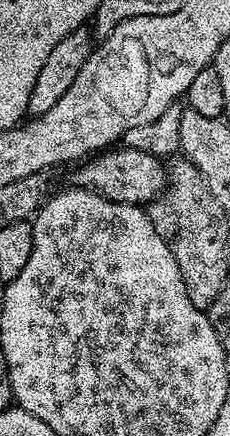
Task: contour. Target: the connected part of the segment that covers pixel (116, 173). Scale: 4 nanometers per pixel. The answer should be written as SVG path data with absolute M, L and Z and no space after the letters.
M119 145L80 162L74 168L76 169L74 186L95 191L98 195L103 195L118 203L149 205L157 196L163 194L163 189L169 182L168 168L162 167L159 163L162 162L154 155L126 145Z

